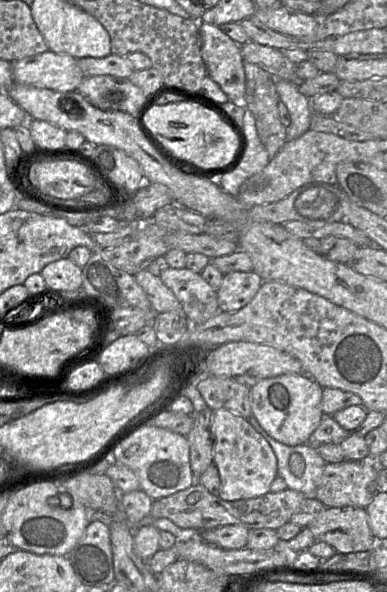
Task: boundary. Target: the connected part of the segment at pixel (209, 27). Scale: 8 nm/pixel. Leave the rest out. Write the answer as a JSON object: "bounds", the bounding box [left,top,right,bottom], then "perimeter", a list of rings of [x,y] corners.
{"bounds":[199,21,246,102],"perimeter":[[[199,21],[201,53],[208,76],[232,102],[242,102],[246,79],[241,46],[219,26]]]}

